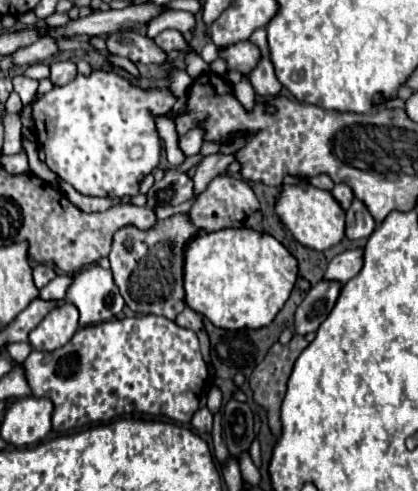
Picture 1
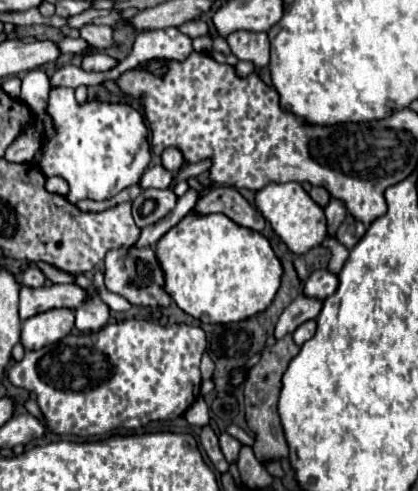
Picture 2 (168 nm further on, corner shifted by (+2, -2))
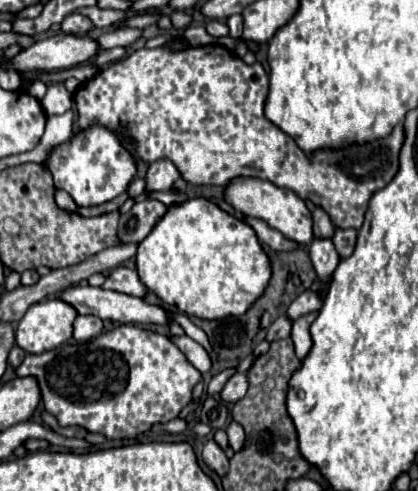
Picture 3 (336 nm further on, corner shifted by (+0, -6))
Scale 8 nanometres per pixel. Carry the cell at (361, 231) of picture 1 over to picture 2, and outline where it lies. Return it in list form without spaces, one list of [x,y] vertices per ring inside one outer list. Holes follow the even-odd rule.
[[[347,216],[345,220],[343,220],[343,224],[339,226],[339,230],[337,230],[337,240],[345,246],[345,248],[353,248],[359,240],[361,240],[361,236],[365,234],[365,224],[363,222],[359,222],[359,220],[355,220],[353,216]]]

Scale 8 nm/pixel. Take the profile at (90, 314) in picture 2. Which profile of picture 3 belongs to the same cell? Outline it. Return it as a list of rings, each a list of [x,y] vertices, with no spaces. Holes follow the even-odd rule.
[[[77,316],[75,324],[73,324],[73,338],[77,342],[85,342],[85,340],[99,336],[101,330],[103,330],[101,318],[97,318],[97,316]]]

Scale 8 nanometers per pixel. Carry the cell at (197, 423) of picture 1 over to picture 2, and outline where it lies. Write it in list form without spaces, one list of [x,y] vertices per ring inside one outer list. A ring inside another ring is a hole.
[[[205,426],[205,428],[203,428],[203,432],[201,432],[201,444],[203,444],[203,448],[205,448],[205,452],[207,452],[209,460],[213,462],[215,470],[225,472],[225,470],[229,468],[229,464],[227,464],[227,460],[225,460],[223,452],[221,452],[221,448],[219,448],[217,434],[211,430],[211,426]]]

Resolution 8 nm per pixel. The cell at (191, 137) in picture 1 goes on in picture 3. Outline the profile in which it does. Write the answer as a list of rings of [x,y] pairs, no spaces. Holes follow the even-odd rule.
[[[157,160],[147,170],[147,190],[169,190],[181,178],[171,160]]]

